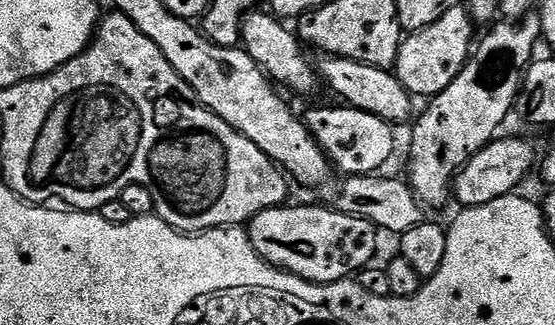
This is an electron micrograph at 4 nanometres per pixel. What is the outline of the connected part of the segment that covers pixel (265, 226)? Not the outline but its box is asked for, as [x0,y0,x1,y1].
[248,206,379,284]

